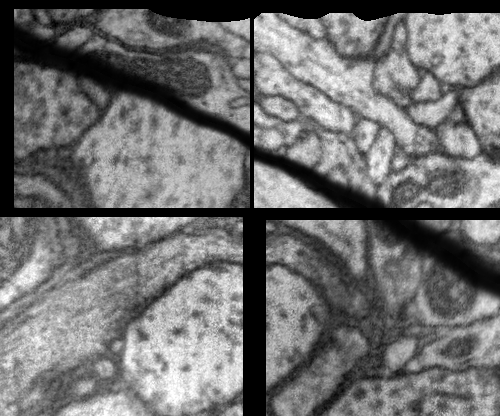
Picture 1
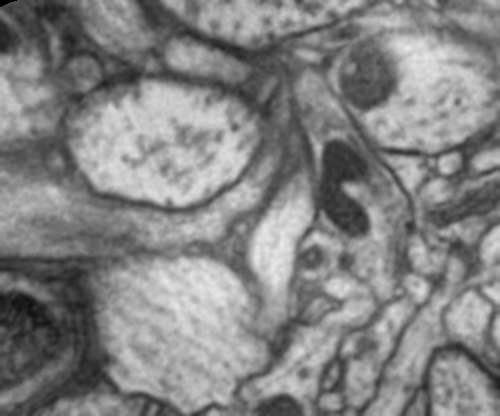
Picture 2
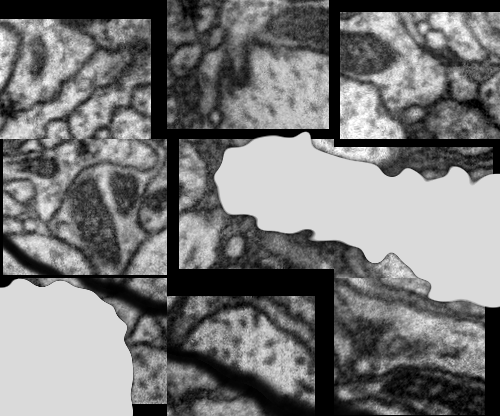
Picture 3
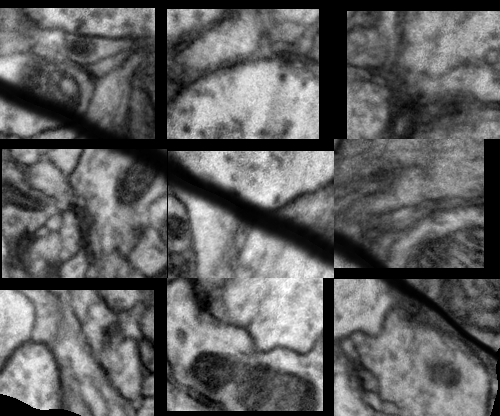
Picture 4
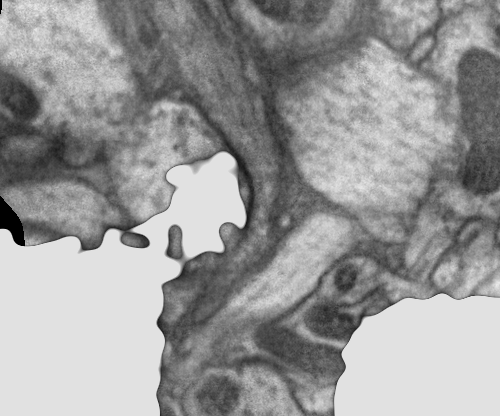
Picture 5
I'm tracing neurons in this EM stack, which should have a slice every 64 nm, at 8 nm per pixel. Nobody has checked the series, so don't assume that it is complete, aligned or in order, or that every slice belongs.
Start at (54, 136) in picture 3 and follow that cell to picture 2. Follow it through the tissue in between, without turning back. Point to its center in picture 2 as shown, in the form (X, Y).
(418, 289)

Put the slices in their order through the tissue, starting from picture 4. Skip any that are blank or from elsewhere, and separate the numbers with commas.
4, 2, 1, 5, 3

